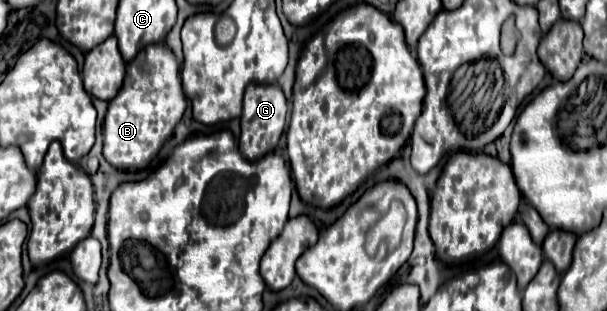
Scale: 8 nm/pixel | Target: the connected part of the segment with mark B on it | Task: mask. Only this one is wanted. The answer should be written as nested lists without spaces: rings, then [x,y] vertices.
[[[150,44],[140,58],[128,64],[124,84],[108,104],[104,120],[104,158],[120,170],[144,170],[172,136],[184,110],[186,96],[176,56],[166,44]]]

